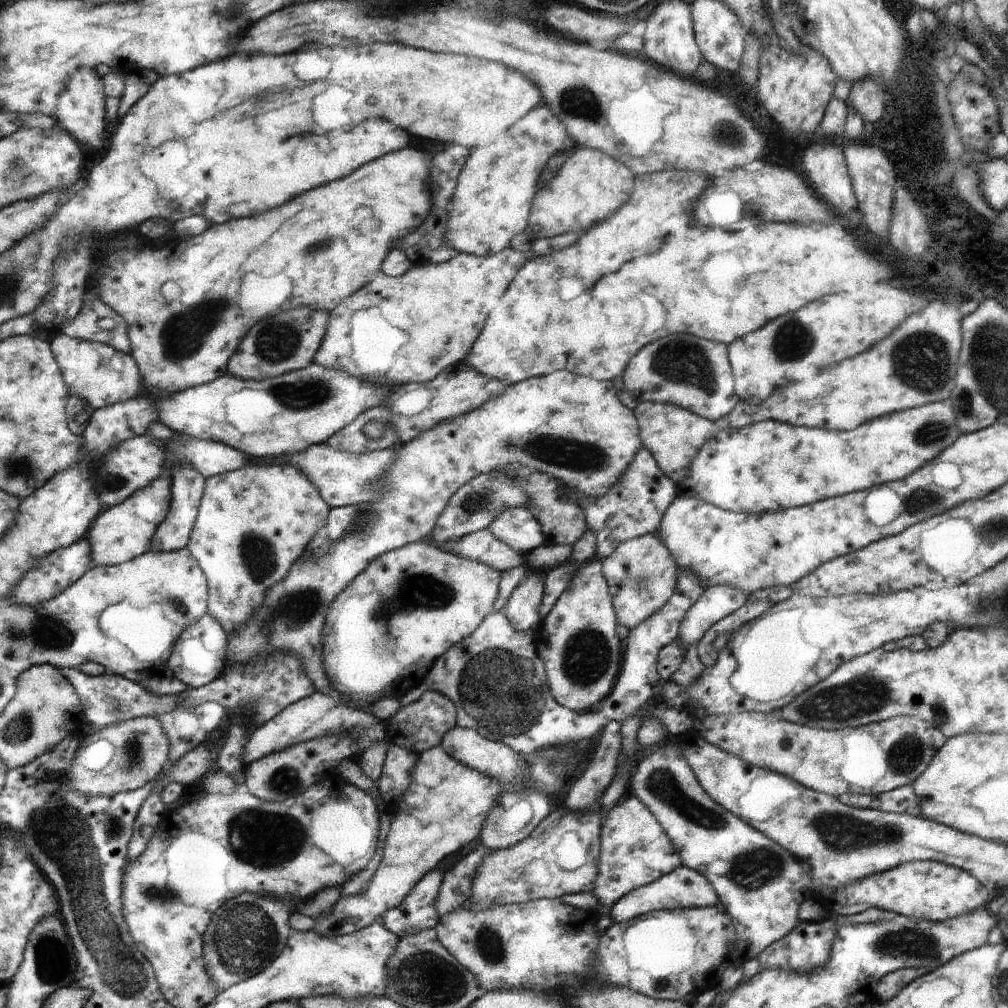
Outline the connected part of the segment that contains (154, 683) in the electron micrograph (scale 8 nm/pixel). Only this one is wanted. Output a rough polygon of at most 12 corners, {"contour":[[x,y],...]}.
{"contour":[[166,662],[124,676],[157,695],[178,696],[188,688]]}

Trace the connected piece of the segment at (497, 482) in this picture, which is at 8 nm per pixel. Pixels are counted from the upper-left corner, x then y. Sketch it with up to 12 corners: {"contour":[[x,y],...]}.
{"contour":[[504,472],[469,481],[449,500],[436,544],[488,529],[526,493]]}

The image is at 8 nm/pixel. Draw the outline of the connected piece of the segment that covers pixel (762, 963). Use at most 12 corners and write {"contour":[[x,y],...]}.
{"contour":[[898,914],[855,915],[801,921],[744,963],[747,981],[767,968],[809,973],[826,967],[835,925],[879,923]]}

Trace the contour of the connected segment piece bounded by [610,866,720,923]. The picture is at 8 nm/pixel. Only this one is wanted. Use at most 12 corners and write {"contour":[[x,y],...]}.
{"contour":[[680,866],[611,906],[614,923],[720,905],[702,873]]}

